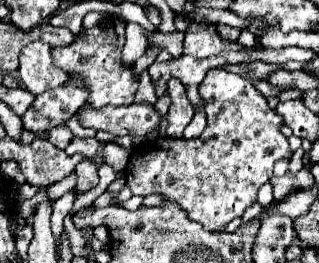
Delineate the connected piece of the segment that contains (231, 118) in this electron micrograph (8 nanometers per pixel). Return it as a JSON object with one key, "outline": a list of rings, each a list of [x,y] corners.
{"outline":[[[211,69],[211,71],[207,71],[203,83],[199,85],[199,95],[201,95],[201,99],[205,101],[205,113],[207,113],[207,127],[205,127],[205,131],[203,131],[197,139],[171,139],[171,137],[153,139],[153,147],[151,147],[149,151],[147,151],[147,147],[145,147],[145,149],[139,149],[139,147],[137,147],[137,149],[133,151],[131,167],[125,171],[125,177],[127,177],[127,185],[129,185],[129,189],[131,189],[133,195],[147,197],[147,195],[151,195],[151,193],[159,193],[159,195],[163,195],[165,201],[177,203],[177,205],[187,213],[187,217],[189,217],[191,221],[201,223],[201,225],[207,227],[209,231],[223,231],[223,227],[225,227],[229,221],[233,221],[235,217],[243,217],[245,209],[249,209],[249,207],[257,201],[257,191],[259,191],[259,187],[265,185],[265,183],[273,177],[273,165],[275,165],[279,159],[291,159],[293,151],[289,149],[287,137],[279,131],[279,127],[283,125],[283,119],[279,119],[279,115],[275,115],[275,111],[269,109],[267,99],[253,87],[253,83],[251,83],[249,79],[243,79],[243,77],[233,75],[233,73],[227,73],[227,71],[223,71],[223,69]]]}

